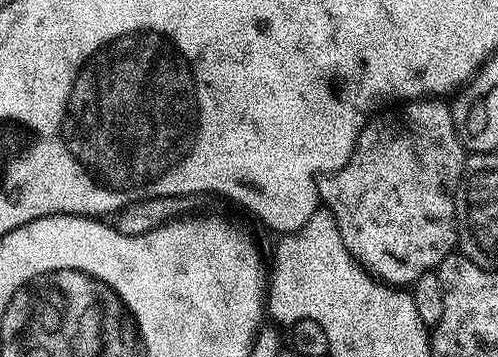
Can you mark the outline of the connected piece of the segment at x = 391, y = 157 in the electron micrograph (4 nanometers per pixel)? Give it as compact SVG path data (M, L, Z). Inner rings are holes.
M421 100L419 102L406 102L399 108L392 108L389 114L380 112L366 123L360 135L356 137L356 147L350 160L343 168L334 174L321 177L318 182L318 198L326 205L327 213L336 221L342 244L347 248L348 255L359 265L365 274L392 288L408 288L418 280L418 276L433 273L439 267L440 261L446 255L457 249L456 241L456 188L460 184L460 175L464 173L464 159L466 151L456 134L456 125L452 119L452 108L444 100Z

